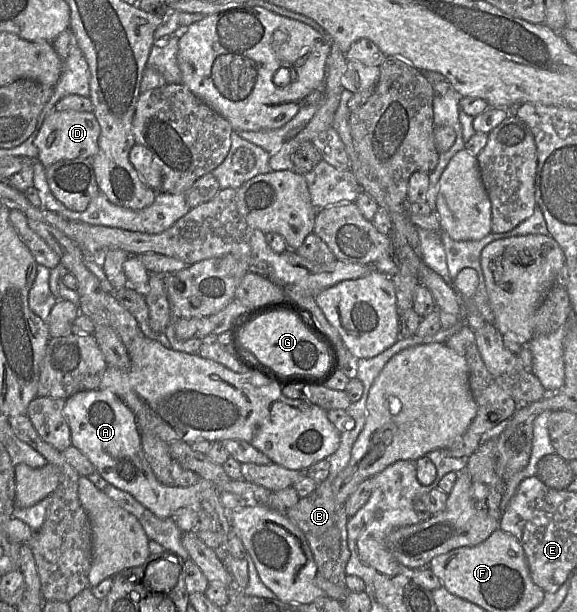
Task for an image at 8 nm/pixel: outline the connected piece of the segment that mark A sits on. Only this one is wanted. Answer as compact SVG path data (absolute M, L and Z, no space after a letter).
M97 389L77 392L65 400L63 415L70 428L71 445L90 460L96 472L107 483L131 494L158 518L173 516L178 510L187 506L199 507L202 492L210 487L215 487L219 494L234 493L245 498L248 503L278 510L271 503L272 491L243 479L221 483L199 479L194 485L188 487L164 485L159 482L144 456L133 412L112 391Z

